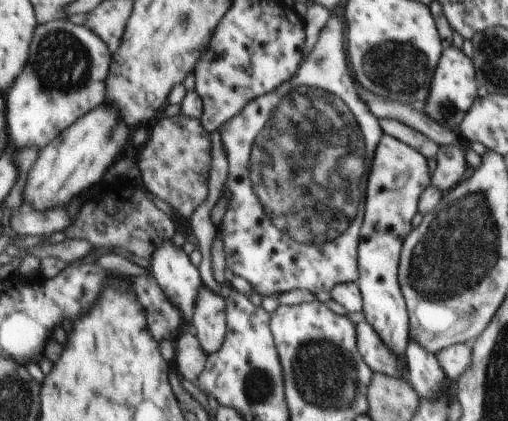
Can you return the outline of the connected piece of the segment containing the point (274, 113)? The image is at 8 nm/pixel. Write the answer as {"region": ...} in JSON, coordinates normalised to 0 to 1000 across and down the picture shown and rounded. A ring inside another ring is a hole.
{"region":[[[648,40],[644,57],[632,69],[630,93],[622,102],[622,112],[610,131],[598,133],[598,143],[591,162],[583,169],[583,176],[569,192],[561,192],[551,207],[545,207],[537,219],[492,238],[470,271],[455,278],[443,295],[437,295],[429,304],[437,337],[443,342],[445,373],[451,387],[451,413],[435,466],[443,447],[451,447],[457,470],[451,496],[427,539],[427,551],[435,549],[435,556],[439,556],[445,632],[453,637],[463,653],[482,660],[482,665],[494,675],[498,689],[508,694],[516,705],[545,705],[553,696],[581,686],[606,689],[622,701],[626,694],[636,694],[636,689],[640,694],[652,694],[657,679],[671,672],[699,672],[705,663],[705,575],[713,534],[709,508],[717,499],[719,435],[722,432],[724,406],[728,404],[742,340],[756,314],[748,302],[744,280],[722,257],[720,242],[715,242],[715,235],[707,228],[701,204],[695,204],[697,185],[691,185],[685,135],[681,124],[675,121],[673,67],[673,55],[661,40]],[[555,309],[561,309],[561,318],[553,318],[543,328],[543,333],[553,333],[551,380],[549,375],[537,375],[537,380],[530,375],[530,385],[526,385],[526,368],[520,363],[520,342],[531,342],[526,330],[537,330],[539,323],[543,323],[537,314],[549,318]],[[573,309],[604,309],[604,316],[596,318],[596,314],[587,314],[587,340],[581,321],[565,321],[573,318]]]}

